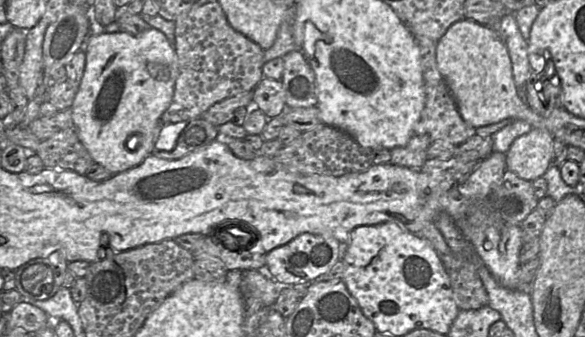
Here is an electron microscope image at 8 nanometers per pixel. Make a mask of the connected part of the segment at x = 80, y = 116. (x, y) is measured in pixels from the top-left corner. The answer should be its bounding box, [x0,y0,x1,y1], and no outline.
[70,27,179,175]

